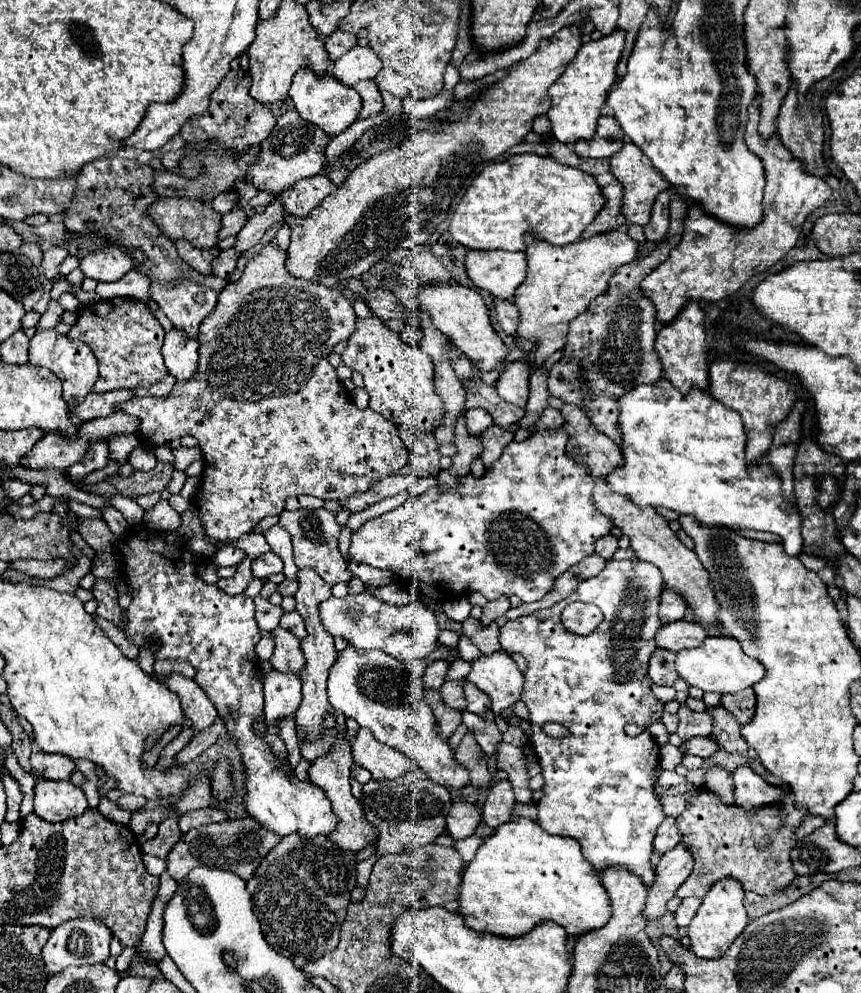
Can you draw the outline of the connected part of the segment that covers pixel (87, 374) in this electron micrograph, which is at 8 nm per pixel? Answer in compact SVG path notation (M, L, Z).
M43 330L43 332L37 332L33 338L31 338L31 346L29 346L29 364L35 364L35 366L43 366L43 368L49 368L61 382L63 382L63 398L67 402L67 408L73 410L77 408L85 396L93 390L93 384L97 380L97 360L95 356L91 354L91 350L77 342L77 340L71 340L67 336L59 336L55 334L55 330Z

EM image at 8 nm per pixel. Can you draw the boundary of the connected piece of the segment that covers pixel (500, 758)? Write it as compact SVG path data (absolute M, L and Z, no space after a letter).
M499 742L497 744L497 754L495 754L497 770L505 772L507 780L513 782L515 798L521 804L533 804L533 794L529 790L529 776L525 772L525 754L523 748Z

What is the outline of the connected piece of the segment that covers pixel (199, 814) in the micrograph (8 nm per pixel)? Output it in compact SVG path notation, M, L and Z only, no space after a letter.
M199 808L199 810L193 810L193 812L187 812L179 818L179 828L181 832L187 832L191 828L197 828L197 826L203 826L203 824L209 824L209 822L223 822L227 820L227 812L221 810L221 808Z

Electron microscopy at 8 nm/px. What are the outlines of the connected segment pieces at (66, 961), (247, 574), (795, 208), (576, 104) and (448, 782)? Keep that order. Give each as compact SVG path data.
M83 916L77 920L73 918L51 930L51 936L43 948L43 962L51 974L61 972L65 966L105 962L109 956L109 940L111 940L111 930L105 926L103 920L91 916Z
M245 556L239 564L237 564L237 574L233 578L227 578L225 582L217 582L217 586L227 592L227 594L239 594L247 588L247 584L251 582L253 574L251 574L251 558Z
M757 94L749 104L749 120L745 128L745 140L751 150L763 160L765 166L765 198L763 198L763 220L753 228L735 228L731 224L713 218L701 210L695 202L689 208L685 220L685 234L677 248L671 250L669 258L659 264L643 282L643 294L655 304L657 320L669 324L677 312L683 308L685 298L693 300L721 300L731 296L741 288L745 280L753 274L771 268L779 258L783 258L799 240L801 224L805 218L827 204L833 190L821 176L813 176L805 170L805 162L791 158L789 150L783 146L779 134L773 134L769 142L757 134L757 122L761 118L761 96Z
M617 28L613 34L603 36L599 40L591 40L583 44L573 58L573 62L565 68L565 72L557 78L557 82L549 88L551 108L547 112L551 120L553 136L563 144L573 144L581 138L591 138L595 134L597 118L601 116L601 108L605 98L615 84L615 68L619 64L621 52L625 44L625 30Z
M347 644L345 650L337 654L333 664L333 676L329 688L331 706L347 718L359 722L359 726L369 728L373 736L389 744L391 748L407 754L417 766L421 766L429 778L447 788L463 788L469 784L467 770L457 764L453 750L447 746L447 740L439 740L435 734L435 718L425 702L423 672L435 656L427 656L417 662L399 662L391 654L379 650L357 652Z

